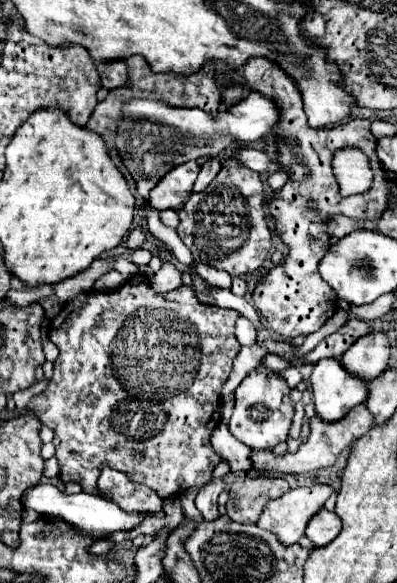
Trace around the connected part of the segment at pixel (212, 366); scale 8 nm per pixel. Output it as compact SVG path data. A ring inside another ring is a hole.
M142 275L132 277L130 281L122 283L114 291L104 291L104 293L88 291L88 293L80 293L74 299L66 301L62 311L50 321L50 327L48 327L50 339L60 349L60 355L54 361L54 375L52 375L48 387L40 395L32 397L32 401L26 407L26 411L34 411L40 417L40 421L54 431L56 459L60 463L60 479L66 481L66 483L68 481L80 481L82 489L86 493L98 493L96 481L100 477L102 467L112 467L112 469L118 469L118 471L126 471L132 481L144 483L144 485L152 487L162 499L182 495L190 487L206 485L210 481L212 469L220 463L220 457L214 453L214 449L210 445L210 433L220 423L220 393L222 393L222 385L230 377L234 357L238 355L238 351L242 347L238 343L236 335L234 335L234 323L236 323L238 317L240 317L240 313L234 311L234 309L222 309L222 307L216 307L216 305L200 303L196 299L194 289L188 287L188 285L182 285L182 287L174 289L168 295L158 295L158 293L152 291L152 287L148 285L148 281ZM134 451L144 453L144 459L138 461L136 457L132 457Z

